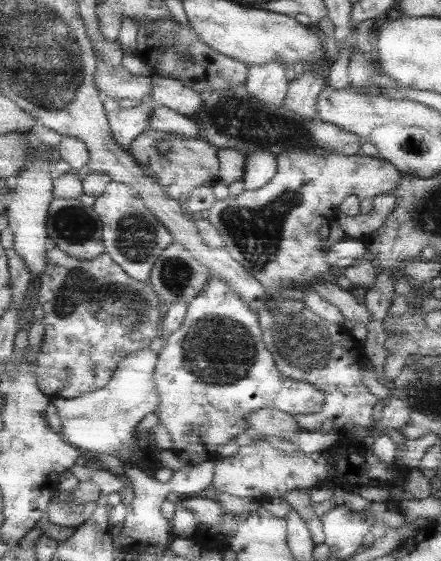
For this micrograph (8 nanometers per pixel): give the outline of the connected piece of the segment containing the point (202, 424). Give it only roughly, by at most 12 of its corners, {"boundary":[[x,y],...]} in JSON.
{"boundary":[[210,275],[163,339],[154,414],[183,466],[270,408],[323,395],[283,378],[257,315]]}

